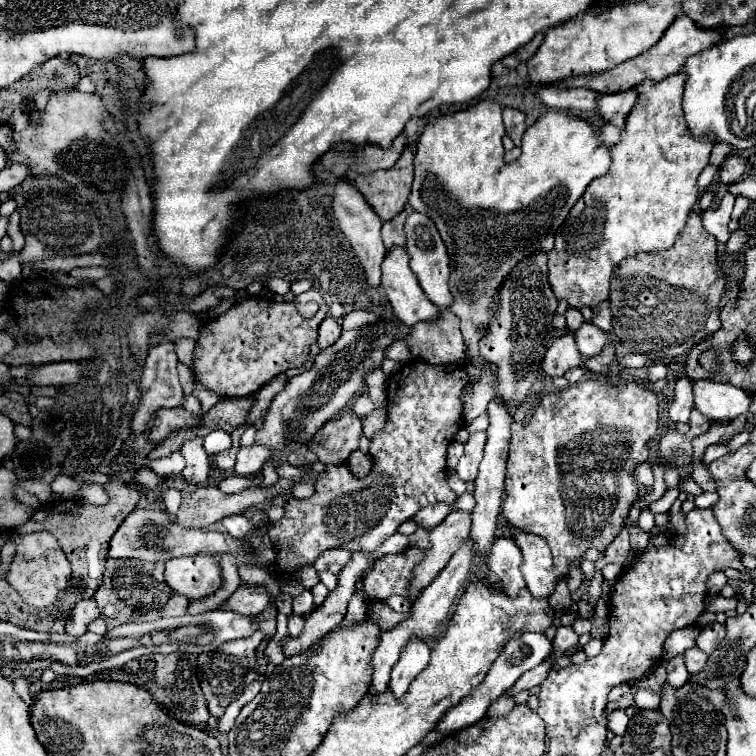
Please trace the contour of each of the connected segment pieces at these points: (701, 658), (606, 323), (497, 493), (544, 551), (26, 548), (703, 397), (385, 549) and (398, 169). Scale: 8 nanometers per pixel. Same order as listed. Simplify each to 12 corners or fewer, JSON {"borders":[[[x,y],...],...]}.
{"borders":[[[700,648],[684,652],[686,668],[690,674],[704,670],[708,654]],[[608,300],[594,310],[592,322],[604,332],[612,330]],[[488,404],[488,442],[474,480],[474,564],[494,542],[512,416]],[[510,530],[522,550],[522,576],[534,598],[556,588],[548,544]],[[48,532],[14,536],[8,584],[34,608],[68,586],[70,564]],[[692,382],[694,406],[710,420],[746,414],[752,396],[728,382]],[[392,534],[376,552],[378,558],[408,548],[408,536]],[[412,146],[390,170],[346,174],[382,220],[412,186]]]}

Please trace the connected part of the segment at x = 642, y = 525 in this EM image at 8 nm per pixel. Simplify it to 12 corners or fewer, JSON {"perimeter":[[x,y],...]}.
{"perimeter":[[642,508],[636,528],[650,532],[654,528],[654,516]]}

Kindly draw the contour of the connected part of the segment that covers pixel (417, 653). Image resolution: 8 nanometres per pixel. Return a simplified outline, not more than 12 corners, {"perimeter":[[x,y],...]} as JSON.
{"perimeter":[[410,640],[392,668],[388,690],[400,698],[428,666],[430,646]]}

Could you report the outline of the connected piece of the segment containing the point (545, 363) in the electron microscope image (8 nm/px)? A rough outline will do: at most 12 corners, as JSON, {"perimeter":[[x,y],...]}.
{"perimeter":[[572,336],[556,338],[542,360],[550,378],[580,366]]}

